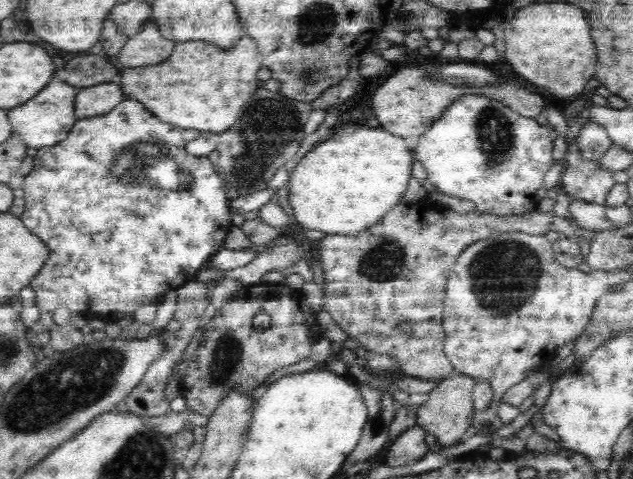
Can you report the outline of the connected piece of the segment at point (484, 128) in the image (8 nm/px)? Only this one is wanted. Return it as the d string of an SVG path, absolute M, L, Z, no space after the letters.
M467 94L459 96L419 136L413 144L416 159L428 173L428 180L442 193L458 196L477 205L479 213L498 215L524 215L541 201L536 191L544 187L544 178L554 164L554 141L549 135L550 126L543 127L535 118L524 118L502 101L486 96Z

